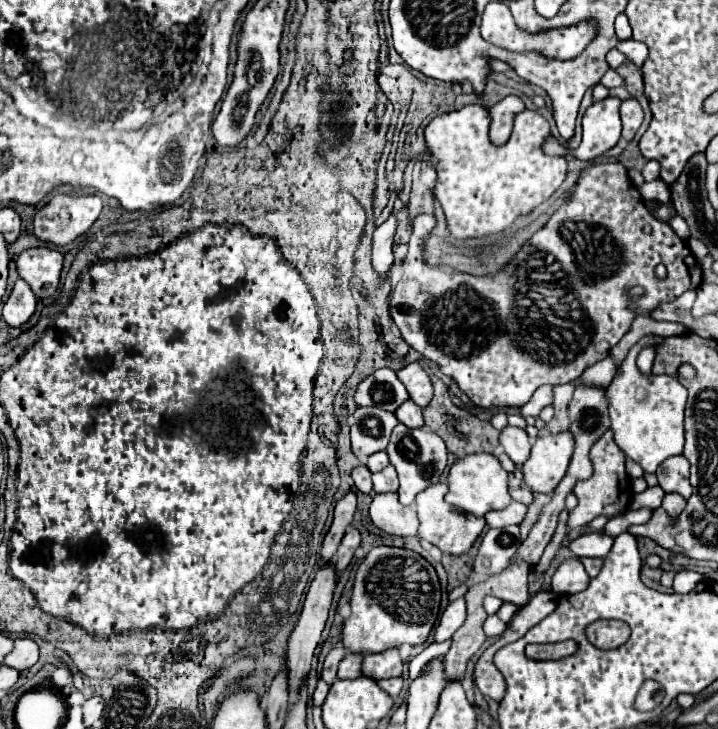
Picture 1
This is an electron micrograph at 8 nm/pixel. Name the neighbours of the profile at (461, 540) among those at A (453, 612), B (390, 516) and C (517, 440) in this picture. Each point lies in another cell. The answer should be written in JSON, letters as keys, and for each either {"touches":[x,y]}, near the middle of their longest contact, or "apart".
{"A":"apart","B":{"touches":[417,519]},"C":"apart"}

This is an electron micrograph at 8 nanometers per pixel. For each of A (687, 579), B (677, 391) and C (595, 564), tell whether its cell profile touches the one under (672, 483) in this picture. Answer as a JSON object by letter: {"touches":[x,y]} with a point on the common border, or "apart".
{"A":"apart","B":{"touches":[666,459]},"C":"apart"}

